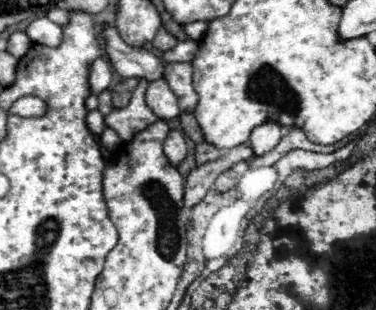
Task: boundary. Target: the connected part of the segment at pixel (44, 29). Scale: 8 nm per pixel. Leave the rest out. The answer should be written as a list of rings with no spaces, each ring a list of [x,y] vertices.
[[[46,16],[36,18],[30,22],[26,34],[30,36],[30,40],[34,44],[42,44],[42,46],[60,46],[60,26],[50,22]]]

